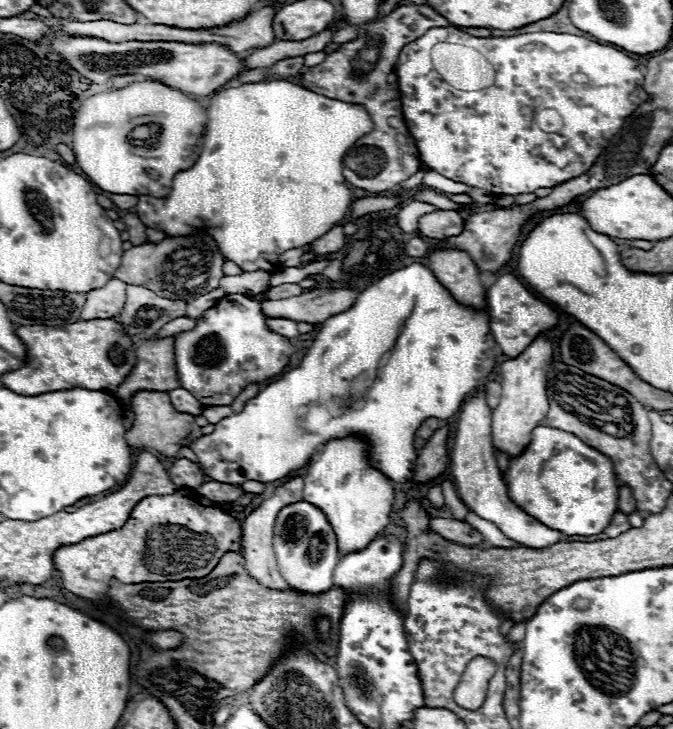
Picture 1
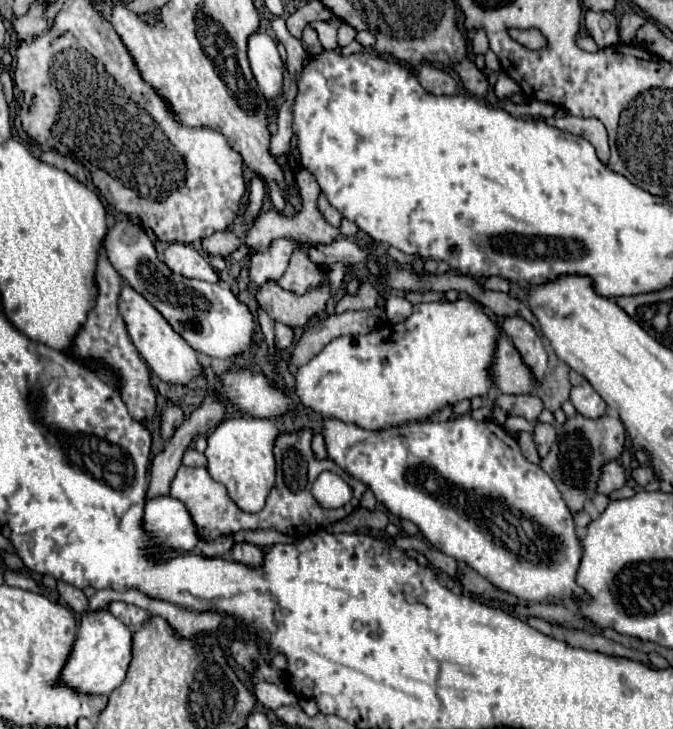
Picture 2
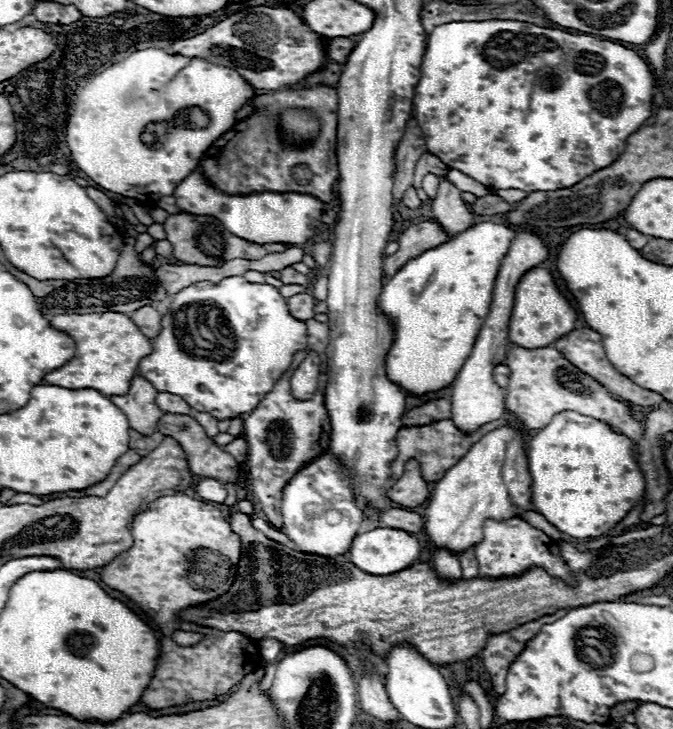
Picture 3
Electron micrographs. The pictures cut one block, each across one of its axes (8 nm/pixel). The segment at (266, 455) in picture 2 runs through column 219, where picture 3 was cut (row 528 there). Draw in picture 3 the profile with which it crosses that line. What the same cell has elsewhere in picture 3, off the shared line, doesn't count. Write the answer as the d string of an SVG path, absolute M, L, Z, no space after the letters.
M500 426L472 444L460 462L436 482L424 510L426 534L434 546L446 546L460 554L482 540L482 524L486 518L506 520L520 516L524 510L532 510L530 484L524 432L514 426Z

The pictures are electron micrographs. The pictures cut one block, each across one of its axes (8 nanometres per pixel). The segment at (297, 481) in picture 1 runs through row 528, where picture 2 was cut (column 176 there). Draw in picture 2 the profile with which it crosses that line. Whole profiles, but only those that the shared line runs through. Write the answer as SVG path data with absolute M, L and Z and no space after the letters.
M170 244L164 256L166 266L176 274L204 282L220 282L220 276L216 276L212 266L190 244Z

